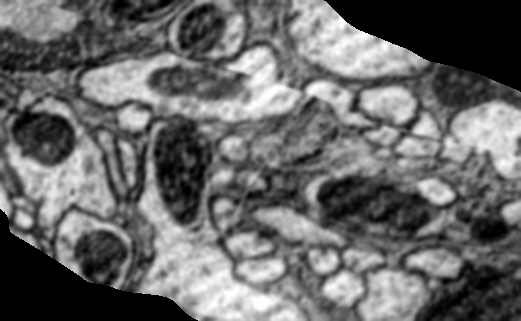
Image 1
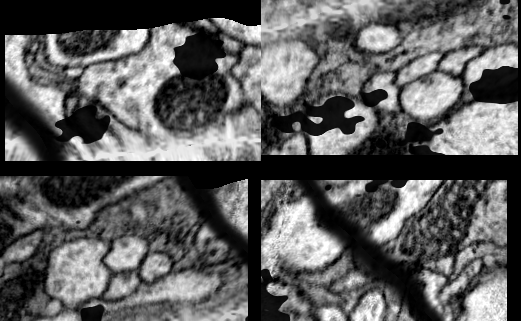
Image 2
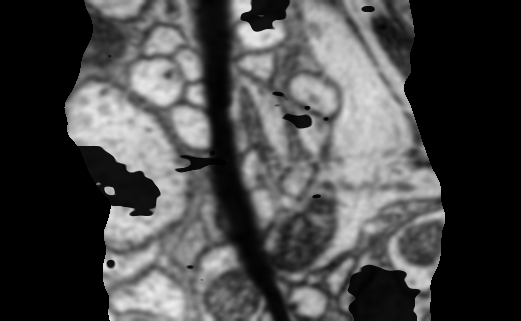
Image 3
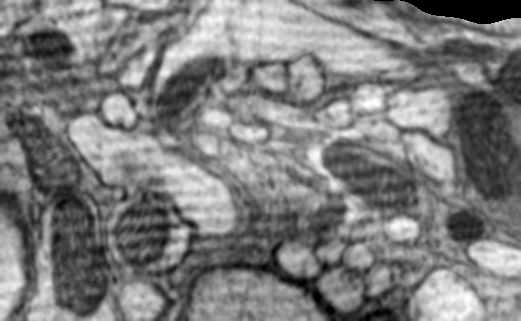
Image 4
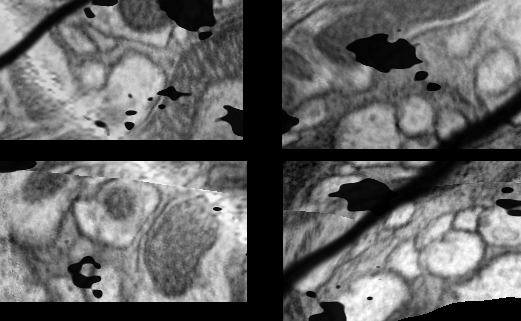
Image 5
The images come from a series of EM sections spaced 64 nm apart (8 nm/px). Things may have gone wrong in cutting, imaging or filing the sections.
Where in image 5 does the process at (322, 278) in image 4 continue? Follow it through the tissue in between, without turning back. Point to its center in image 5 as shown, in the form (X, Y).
(457, 253)

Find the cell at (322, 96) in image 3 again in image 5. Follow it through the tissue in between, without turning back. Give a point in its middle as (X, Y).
(499, 69)

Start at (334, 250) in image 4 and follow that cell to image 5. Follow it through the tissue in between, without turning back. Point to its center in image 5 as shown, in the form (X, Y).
(466, 220)

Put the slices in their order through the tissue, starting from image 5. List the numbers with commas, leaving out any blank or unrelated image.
5, 2, 1, 3, 4

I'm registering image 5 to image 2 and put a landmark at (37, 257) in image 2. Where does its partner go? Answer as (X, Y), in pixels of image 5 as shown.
(333, 123)

